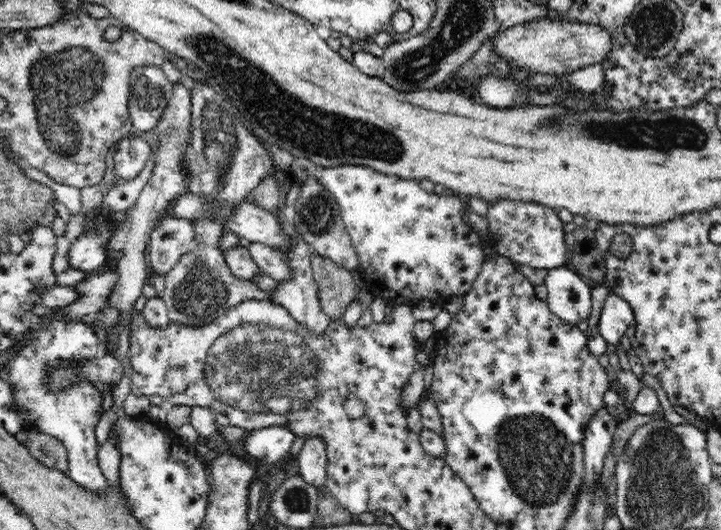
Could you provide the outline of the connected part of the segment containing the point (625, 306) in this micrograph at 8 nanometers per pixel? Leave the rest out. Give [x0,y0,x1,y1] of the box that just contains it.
[597,293,634,348]

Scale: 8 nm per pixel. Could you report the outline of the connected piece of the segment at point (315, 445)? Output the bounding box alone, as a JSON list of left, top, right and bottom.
[298,437,327,488]

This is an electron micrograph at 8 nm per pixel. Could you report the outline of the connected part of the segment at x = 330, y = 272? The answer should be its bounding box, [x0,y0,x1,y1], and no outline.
[311,253,356,321]

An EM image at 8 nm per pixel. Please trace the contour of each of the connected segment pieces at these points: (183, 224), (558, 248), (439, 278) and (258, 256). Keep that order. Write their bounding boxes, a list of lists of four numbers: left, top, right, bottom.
[[147,216,195,276],[485,200,570,270],[317,163,487,309],[248,243,293,281]]

